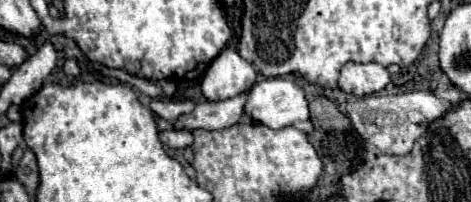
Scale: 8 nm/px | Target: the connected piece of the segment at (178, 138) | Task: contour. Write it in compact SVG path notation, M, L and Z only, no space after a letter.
M162 131L160 139L170 149L192 147L192 133L190 131Z

